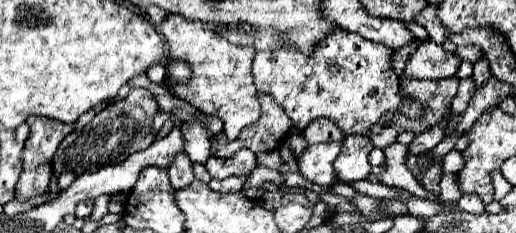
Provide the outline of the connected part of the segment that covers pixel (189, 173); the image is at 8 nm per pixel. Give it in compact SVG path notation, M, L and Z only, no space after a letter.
M179 152L179 154L173 158L173 162L169 164L167 174L169 174L171 186L173 186L175 190L179 190L181 186L189 186L189 184L195 180L195 178L193 178L193 164L191 164L191 160L187 158L187 154L183 154L183 152Z

